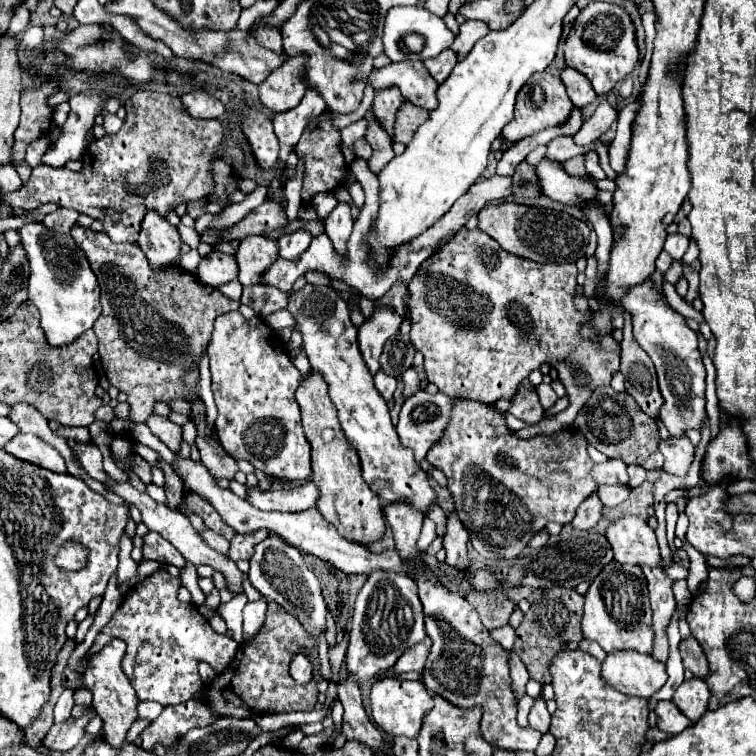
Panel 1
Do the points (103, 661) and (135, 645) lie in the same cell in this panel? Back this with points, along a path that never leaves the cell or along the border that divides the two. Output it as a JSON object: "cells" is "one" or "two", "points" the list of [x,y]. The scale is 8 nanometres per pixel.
{"cells":"two","points":[[86,671],[88,660],[94,654],[101,652],[113,639],[120,639],[125,642],[125,654],[121,663],[122,672],[124,673]]}

